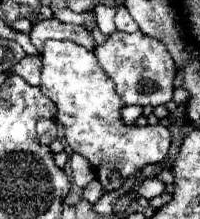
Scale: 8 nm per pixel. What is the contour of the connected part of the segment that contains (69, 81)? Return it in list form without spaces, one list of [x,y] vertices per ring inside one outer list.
[[[48,40],[42,50],[42,82],[40,90],[58,106],[58,122],[64,126],[64,136],[70,148],[96,168],[104,192],[118,190],[122,182],[146,164],[162,162],[170,150],[170,130],[156,126],[126,126],[120,120],[124,102],[118,98],[112,80],[96,62],[96,56],[76,42]]]

